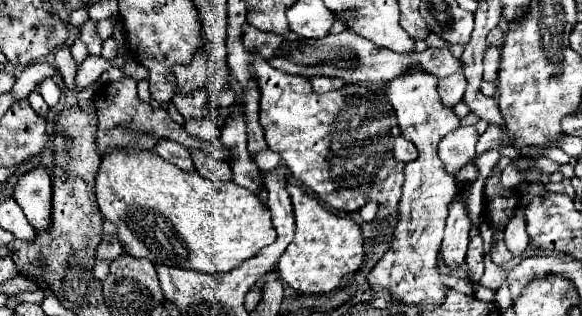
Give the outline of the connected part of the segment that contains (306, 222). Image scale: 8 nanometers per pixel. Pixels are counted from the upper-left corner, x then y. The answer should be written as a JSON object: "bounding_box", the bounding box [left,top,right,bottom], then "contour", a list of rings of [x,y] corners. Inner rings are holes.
{"bounding_box":[279,185,365,295],"contour":[[[287,185],[287,191],[293,199],[297,231],[293,243],[279,259],[279,275],[295,291],[303,295],[333,293],[349,283],[349,279],[359,271],[365,261],[365,239],[359,225],[353,219],[343,219],[323,209],[317,199],[307,195],[297,185]]]}

